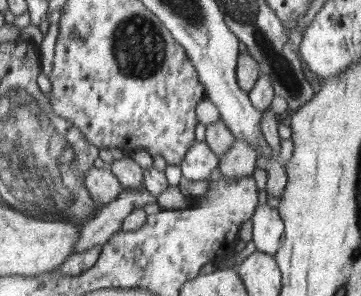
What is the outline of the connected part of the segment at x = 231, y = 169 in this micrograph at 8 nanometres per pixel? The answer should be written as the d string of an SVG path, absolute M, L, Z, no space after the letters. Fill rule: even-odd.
M235 139L234 145L220 157L220 165L213 178L240 179L240 177L252 175L257 168L258 151L250 143L240 141L240 139Z

